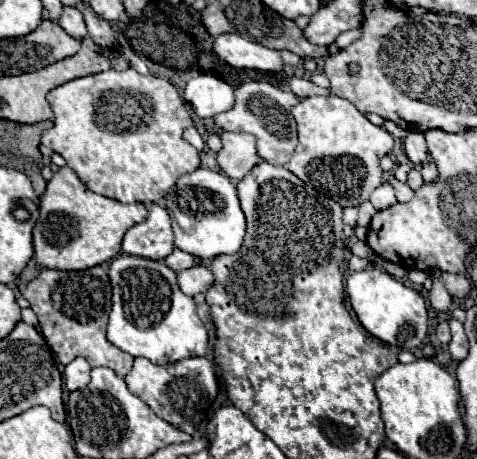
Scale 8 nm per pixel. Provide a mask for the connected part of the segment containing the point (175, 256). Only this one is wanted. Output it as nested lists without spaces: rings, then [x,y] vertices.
[[[173,250],[167,258],[165,258],[165,264],[171,268],[171,270],[175,270],[175,272],[181,272],[181,270],[187,270],[187,268],[193,268],[195,264],[197,264],[197,260],[191,256],[191,254],[187,254],[187,252],[181,252],[181,250]]]

